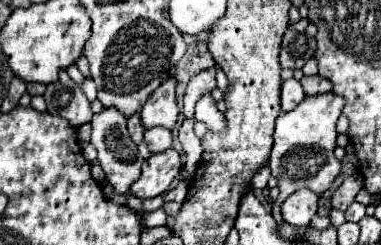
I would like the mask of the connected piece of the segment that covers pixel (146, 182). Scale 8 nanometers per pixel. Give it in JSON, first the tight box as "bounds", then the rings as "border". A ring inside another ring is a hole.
{"bounds":[130,148,182,200],"border":[[[174,148],[160,154],[152,154],[142,164],[142,176],[130,188],[132,196],[146,200],[166,194],[172,180],[178,176],[180,168],[182,168],[182,160]]]}

